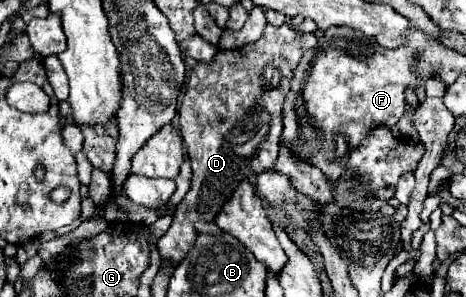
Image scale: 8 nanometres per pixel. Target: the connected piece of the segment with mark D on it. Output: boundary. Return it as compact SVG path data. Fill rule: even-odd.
M268 24L264 28L262 38L254 44L242 46L242 52L240 50L218 52L214 62L210 64L198 62L192 68L186 94L178 108L178 122L180 122L178 130L186 148L186 156L192 166L192 186L182 198L182 202L176 206L170 230L158 240L158 252L162 256L162 262L170 260L172 266L176 266L186 256L186 252L194 246L194 240L198 236L198 232L194 230L194 222L196 220L212 222L214 216L222 210L222 204L230 198L230 194L244 176L270 170L270 166L278 158L278 138L282 134L282 104L290 90L292 70L298 66L304 50L314 46L316 46L314 34L298 34L288 24L280 28Z

